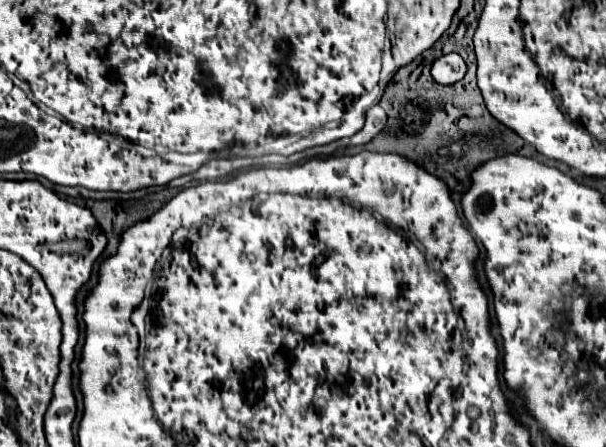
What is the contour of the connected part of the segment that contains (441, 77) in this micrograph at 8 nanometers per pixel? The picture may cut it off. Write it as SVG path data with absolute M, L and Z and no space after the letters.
M458 53L442 55L432 65L432 77L436 83L442 83L442 85L458 83L460 79L464 79L464 75L466 75L466 63Z

